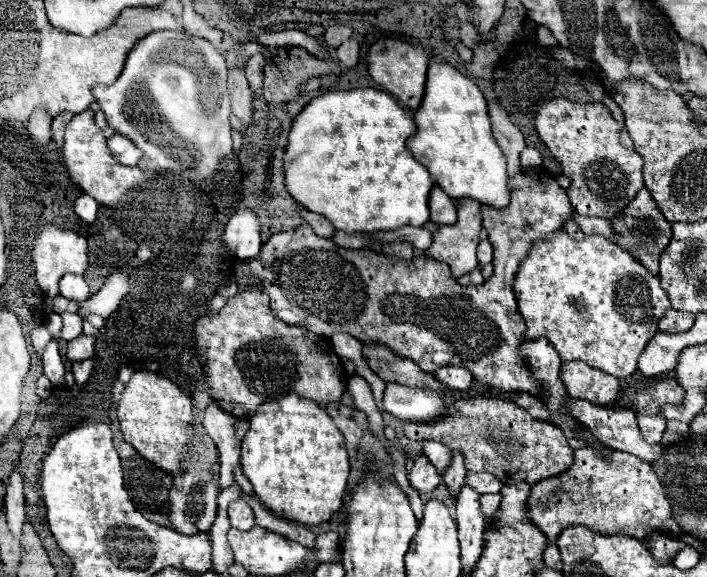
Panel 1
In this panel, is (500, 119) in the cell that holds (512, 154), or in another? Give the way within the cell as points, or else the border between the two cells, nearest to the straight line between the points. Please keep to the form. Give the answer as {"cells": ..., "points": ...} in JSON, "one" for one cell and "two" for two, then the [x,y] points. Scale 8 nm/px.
{"cells":"one","points":[[513,143]]}

